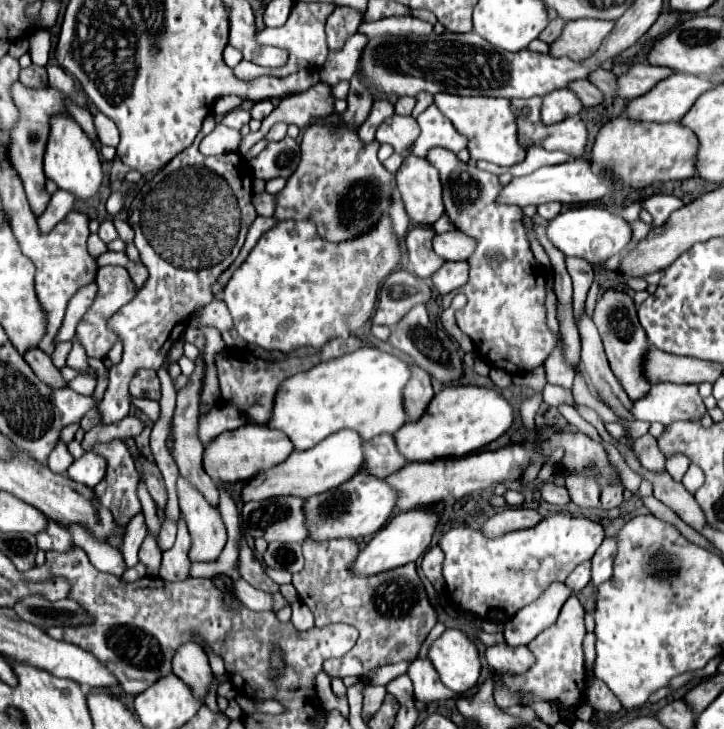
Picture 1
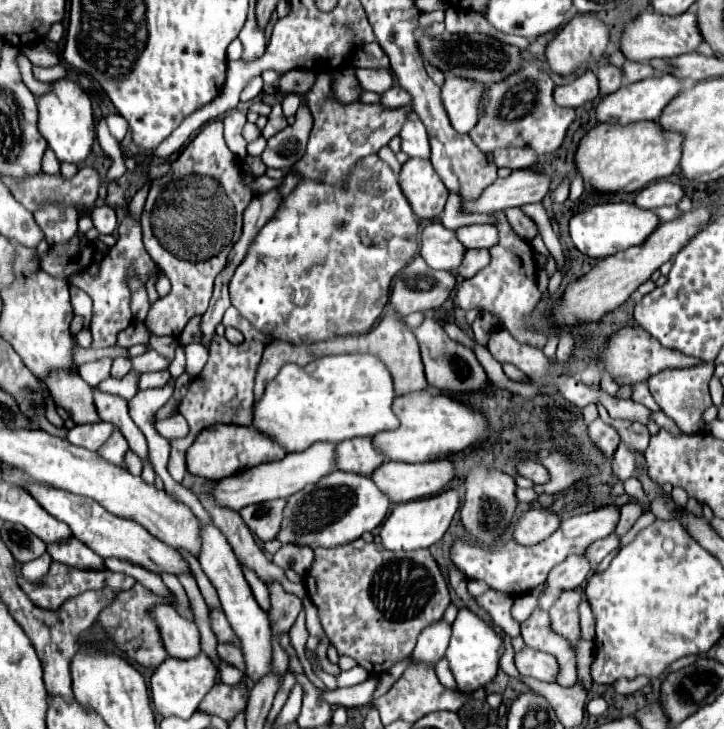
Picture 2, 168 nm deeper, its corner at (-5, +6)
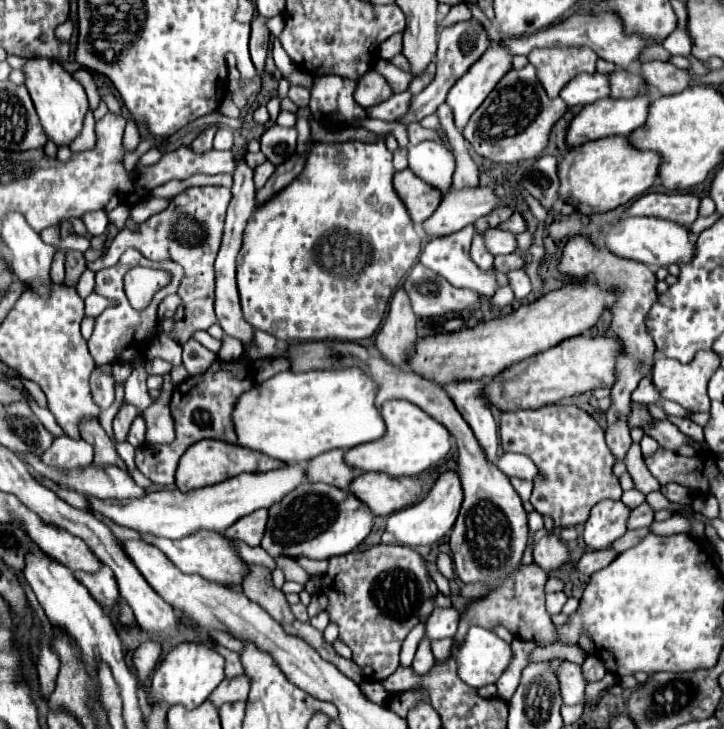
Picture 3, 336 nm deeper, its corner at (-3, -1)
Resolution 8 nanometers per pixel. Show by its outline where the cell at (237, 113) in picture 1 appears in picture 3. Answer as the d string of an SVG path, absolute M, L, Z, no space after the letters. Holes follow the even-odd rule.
M218 128L214 136L214 148L216 150L232 150L234 148L234 134L228 128Z

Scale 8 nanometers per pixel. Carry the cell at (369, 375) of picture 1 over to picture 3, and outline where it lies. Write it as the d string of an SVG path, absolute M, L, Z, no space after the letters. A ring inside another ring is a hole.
M338 368L338 370L310 370L292 372L286 370L274 378L254 386L244 392L234 408L234 424L238 434L238 444L250 450L264 452L286 464L298 464L316 458L334 448L354 448L358 444L374 442L386 434L386 424L380 416L374 398L378 394L378 384L358 368Z

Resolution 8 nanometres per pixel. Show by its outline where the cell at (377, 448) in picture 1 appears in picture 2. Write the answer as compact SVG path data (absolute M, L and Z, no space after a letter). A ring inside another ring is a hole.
M354 437L336 445L336 469L340 471L370 475L380 463L384 455L374 449L372 437Z

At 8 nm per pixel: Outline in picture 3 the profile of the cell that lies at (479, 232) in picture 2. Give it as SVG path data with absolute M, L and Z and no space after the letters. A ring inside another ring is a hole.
M490 228L490 230L476 230L476 234L480 234L484 238L484 244L488 248L490 254L498 256L498 254L512 254L516 250L516 238L512 232L500 230L500 228Z

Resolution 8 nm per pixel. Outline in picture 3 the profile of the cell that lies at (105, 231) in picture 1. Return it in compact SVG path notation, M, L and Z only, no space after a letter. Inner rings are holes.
M98 210L98 212L94 212L94 214L86 214L84 224L86 224L86 228L88 228L88 234L92 234L92 236L102 236L104 230L106 230L106 226L108 226L108 216L106 216L104 210Z

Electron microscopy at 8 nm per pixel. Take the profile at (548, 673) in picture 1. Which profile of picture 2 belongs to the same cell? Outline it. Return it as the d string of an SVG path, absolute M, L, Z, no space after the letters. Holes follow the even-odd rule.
M562 591L560 599L552 605L550 619L552 619L552 629L566 637L572 647L576 647L576 641L580 637L580 615L578 615L578 603L580 595L576 591Z

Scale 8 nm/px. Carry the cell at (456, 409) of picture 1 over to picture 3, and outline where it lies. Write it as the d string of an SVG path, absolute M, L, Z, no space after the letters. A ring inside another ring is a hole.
M388 400L382 404L380 410L386 422L386 434L376 442L354 446L346 452L346 460L356 470L386 472L392 476L416 476L448 456L452 448L450 432L446 430L446 426L428 416L422 408L408 400Z

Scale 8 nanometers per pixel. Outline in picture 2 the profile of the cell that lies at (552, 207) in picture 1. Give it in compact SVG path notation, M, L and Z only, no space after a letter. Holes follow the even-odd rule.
M564 177L552 191L550 191L550 197L554 203L564 203L568 199L568 177Z

